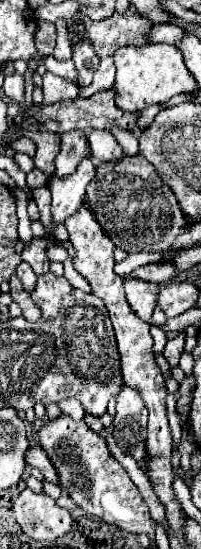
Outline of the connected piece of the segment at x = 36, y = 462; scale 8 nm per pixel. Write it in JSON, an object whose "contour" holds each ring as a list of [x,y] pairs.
{"contour":[[[38,446],[28,448],[24,460],[26,460],[26,464],[30,464],[32,468],[38,468],[38,470],[42,472],[42,476],[44,476],[48,482],[54,482],[54,484],[56,484],[54,466],[50,466],[50,460],[48,460],[46,452],[42,452],[42,448],[38,448]]]}

